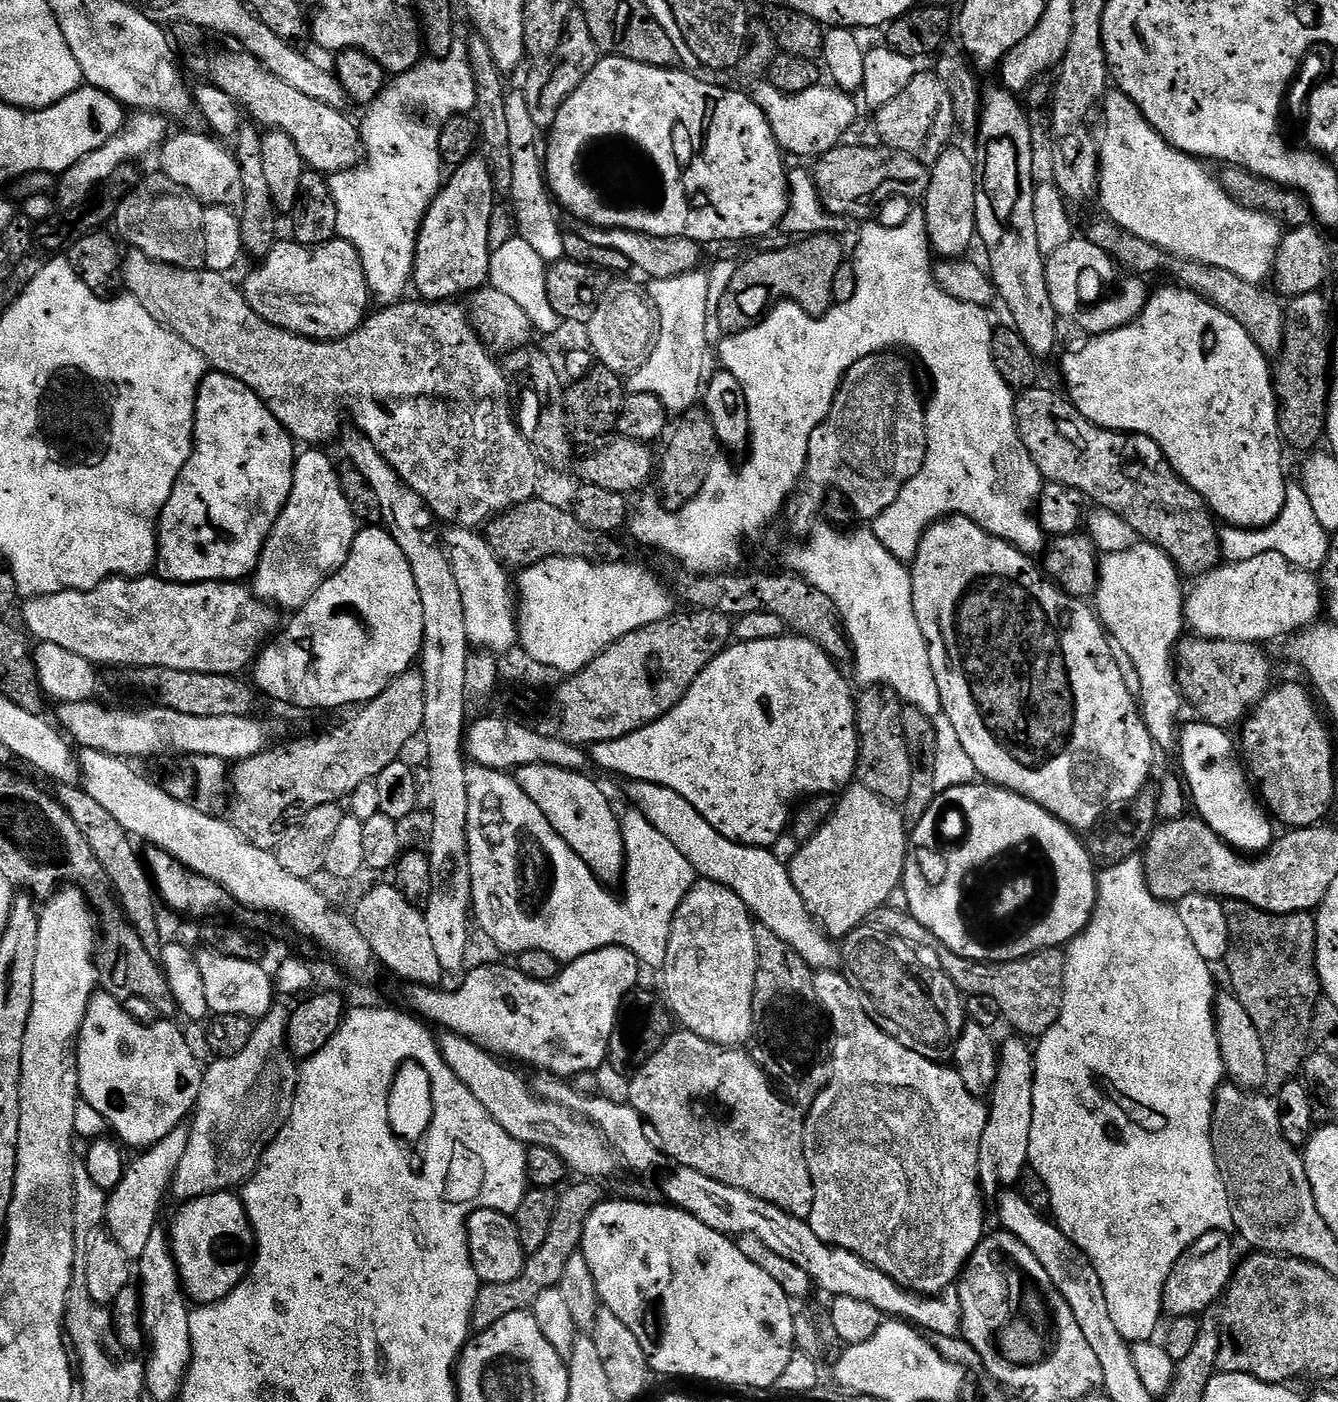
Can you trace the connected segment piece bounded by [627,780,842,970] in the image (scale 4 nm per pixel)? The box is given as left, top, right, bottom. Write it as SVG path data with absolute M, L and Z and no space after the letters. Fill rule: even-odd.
M638 780L629 783L627 787L628 800L632 803L629 805L640 811L668 841L674 842L674 847L681 852L682 858L694 866L697 877L713 880L734 890L734 894L742 898L753 917L774 930L778 938L785 940L806 961L809 968L836 970L841 967L841 949L832 945L835 944L833 937L809 914L806 902L802 902L802 894L794 890L788 864L780 861L775 856L775 851L751 848L718 834L718 830L714 830L714 826L710 826L710 822L706 822L706 818L702 818L702 814L698 814L698 810L694 810L686 798L682 798L682 794L674 794L674 790L666 790L666 786Z

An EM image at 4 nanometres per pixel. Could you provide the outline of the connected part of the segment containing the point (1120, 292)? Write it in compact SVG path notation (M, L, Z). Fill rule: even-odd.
M1080 238L1066 242L1066 246L1058 246L1054 254L1047 256L1044 266L1050 302L1057 317L1064 319L1065 316L1066 319L1072 320L1076 316L1081 330L1092 336L1100 336L1104 332L1113 332L1126 326L1148 305L1150 288L1140 281L1143 279L1128 274L1124 275L1125 277L1116 276L1112 280L1111 274L1108 273L1108 264L1110 265L1110 257L1107 252L1091 244L1087 238ZM1086 272L1093 272L1104 283L1104 293L1101 294L1100 301L1090 305L1089 308L1084 308L1084 300L1080 297L1080 279Z

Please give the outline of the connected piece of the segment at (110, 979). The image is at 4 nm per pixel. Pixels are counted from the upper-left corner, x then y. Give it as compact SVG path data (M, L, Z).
M108 908L104 912L104 920L102 918L102 943L96 954L99 987L121 1002L145 1000L150 1007L157 1008L164 1015L161 1017L175 1017L178 1009L168 980L164 976L164 970L160 967L160 961L152 958L149 951L142 946L140 937L125 919L124 914L118 910L115 912Z

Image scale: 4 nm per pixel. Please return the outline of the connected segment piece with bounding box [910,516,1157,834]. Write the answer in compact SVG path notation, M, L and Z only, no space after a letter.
M949 516L930 525L917 548L916 557L911 560L910 571L914 614L917 615L922 636L929 647L930 668L940 695L939 711L950 718L966 754L970 754L974 761L977 777L1034 801L1077 834L1091 833L1107 808L1116 808L1119 804L1127 806L1149 787L1148 779L1152 776L1152 763L1156 760L1157 741L1146 726L1137 697L1126 690L1122 670L1118 670L1118 662L1114 662L1113 641L1099 616L1085 601L1066 595L1045 576L1043 567L1033 557L1019 552L1008 541L991 536L968 517Z

